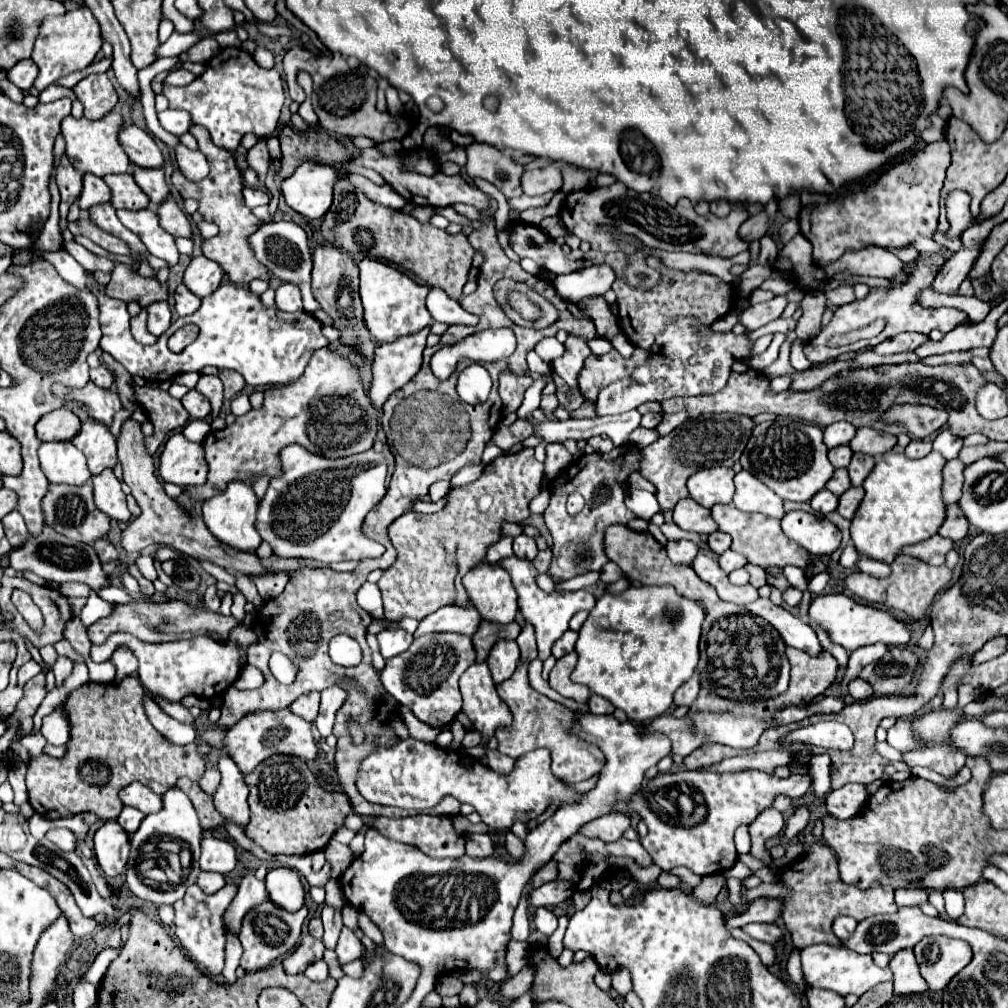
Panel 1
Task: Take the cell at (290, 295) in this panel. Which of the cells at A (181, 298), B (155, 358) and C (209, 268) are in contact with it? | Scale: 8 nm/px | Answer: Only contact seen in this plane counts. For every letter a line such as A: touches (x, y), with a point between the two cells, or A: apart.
A: apart
B: touches (286, 311)
C: apart

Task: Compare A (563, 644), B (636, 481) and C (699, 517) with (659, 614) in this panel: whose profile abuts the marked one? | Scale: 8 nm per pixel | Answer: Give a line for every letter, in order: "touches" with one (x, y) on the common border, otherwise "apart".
A: touches (576, 640)
B: apart
C: apart

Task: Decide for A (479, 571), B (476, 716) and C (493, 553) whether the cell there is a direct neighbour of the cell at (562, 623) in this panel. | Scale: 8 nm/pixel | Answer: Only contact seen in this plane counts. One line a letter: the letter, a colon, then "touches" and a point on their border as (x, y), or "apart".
A: touches (511, 583)
B: apart
C: touches (504, 558)

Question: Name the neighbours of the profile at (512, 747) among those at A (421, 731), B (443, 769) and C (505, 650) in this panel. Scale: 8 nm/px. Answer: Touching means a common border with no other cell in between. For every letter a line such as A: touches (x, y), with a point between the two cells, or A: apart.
A: apart
B: touches (549, 764)
C: touches (509, 676)

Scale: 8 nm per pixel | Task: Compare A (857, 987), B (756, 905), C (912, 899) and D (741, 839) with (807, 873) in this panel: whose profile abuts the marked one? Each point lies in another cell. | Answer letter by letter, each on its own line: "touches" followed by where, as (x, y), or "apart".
A: touches (822, 943)
B: touches (782, 909)
C: touches (894, 899)
D: apart

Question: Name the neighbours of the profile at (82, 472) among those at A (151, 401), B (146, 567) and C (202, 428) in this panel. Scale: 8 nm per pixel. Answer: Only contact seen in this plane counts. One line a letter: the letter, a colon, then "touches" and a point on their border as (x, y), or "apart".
A: apart
B: apart
C: apart

